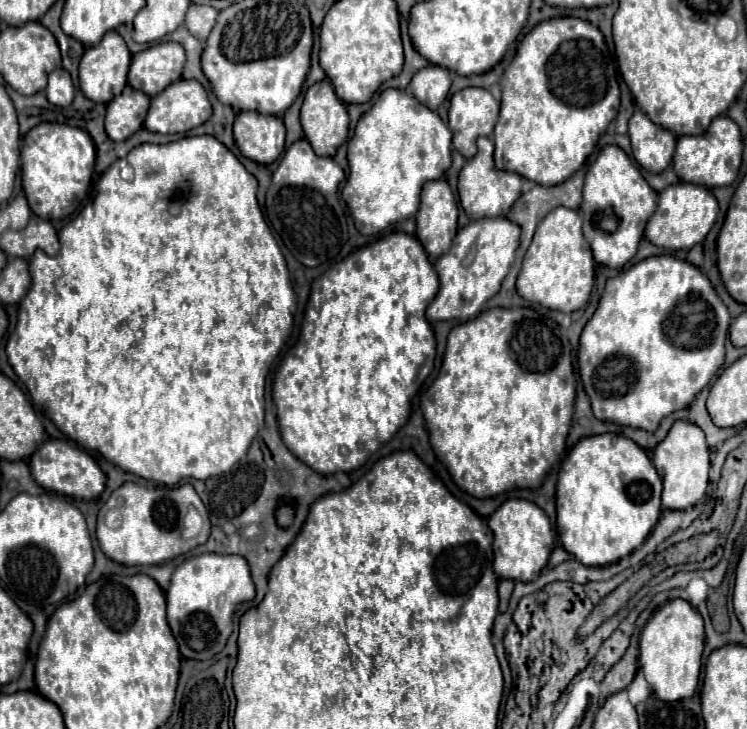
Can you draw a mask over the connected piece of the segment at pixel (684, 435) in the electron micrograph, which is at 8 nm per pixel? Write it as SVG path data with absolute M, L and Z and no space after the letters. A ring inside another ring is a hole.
M675 421L667 437L653 451L653 465L663 479L663 507L679 509L695 505L707 491L709 475L709 445L699 425L691 421Z

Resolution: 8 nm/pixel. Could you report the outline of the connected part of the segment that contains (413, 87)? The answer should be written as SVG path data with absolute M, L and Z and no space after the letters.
M427 65L419 69L409 83L411 95L433 111L445 101L449 87L451 87L451 75L445 67L439 65Z

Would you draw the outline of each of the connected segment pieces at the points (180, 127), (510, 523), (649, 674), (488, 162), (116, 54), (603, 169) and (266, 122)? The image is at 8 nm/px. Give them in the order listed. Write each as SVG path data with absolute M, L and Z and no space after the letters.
M179 79L171 83L163 93L151 99L151 107L145 119L145 129L155 133L183 133L199 127L211 117L211 103L207 99L205 87L195 79Z
M509 499L489 515L489 527L493 531L493 571L499 577L531 581L545 567L553 551L553 531L551 521L541 507L525 499Z
M671 599L659 607L645 625L639 641L639 669L643 671L651 691L667 701L691 697L699 685L703 647L703 617L689 601Z
M477 139L477 155L471 157L459 173L459 201L471 219L507 215L515 199L521 195L521 175L499 171L493 163L493 139Z
M107 31L99 45L85 49L79 63L79 87L83 95L95 103L109 103L127 85L127 71L131 63L131 53L117 31Z
M605 145L585 175L583 203L579 207L579 213L583 217L583 235L593 249L595 261L607 267L623 267L627 261L631 261L633 255L637 253L637 245L643 237L645 225L649 217L655 213L655 209L657 209L657 193L649 187L649 183L645 181L641 171L633 165L629 155L619 145Z
M243 111L235 119L233 133L239 151L255 163L269 165L285 151L285 125L275 115Z

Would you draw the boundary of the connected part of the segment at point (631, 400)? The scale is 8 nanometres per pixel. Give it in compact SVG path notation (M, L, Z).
M673 255L647 257L647 259L639 261L639 263L635 263L633 267L629 267L627 271L619 273L617 277L607 279L607 285L605 285L605 291L603 291L603 295L599 299L597 311L587 321L587 325L585 325L583 333L581 333L581 345L579 345L579 355L577 355L581 379L583 379L585 391L587 391L589 399L591 399L593 415L597 419L603 419L603 421L615 421L615 423L621 423L621 425L627 425L627 427L655 431L663 417L667 417L669 413L673 413L677 409L687 407L695 399L695 395L711 381L711 377L719 371L719 367L725 361L725 341L727 341L729 321L731 321L731 315L729 315L725 303L717 297L711 281L695 265L691 265L689 261L681 261L681 259L673 257Z

